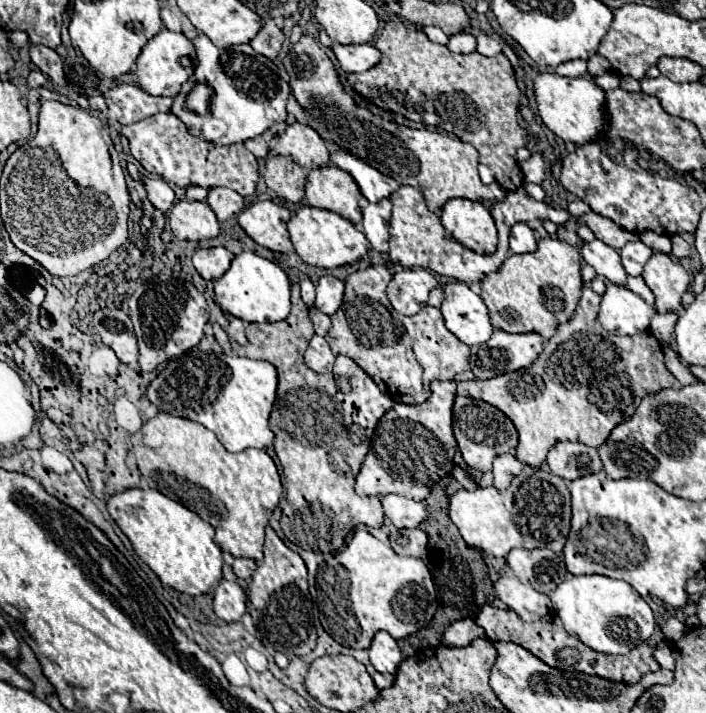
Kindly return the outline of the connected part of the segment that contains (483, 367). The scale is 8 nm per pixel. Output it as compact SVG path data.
M495 329L489 341L471 347L471 371L477 379L491 379L531 365L541 351L541 333L507 333Z

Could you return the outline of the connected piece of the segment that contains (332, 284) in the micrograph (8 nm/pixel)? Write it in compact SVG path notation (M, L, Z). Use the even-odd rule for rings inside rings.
M323 275L317 281L317 299L315 299L315 307L319 311L323 311L325 315L333 315L339 305L343 303L343 289L345 283L337 277L331 275Z

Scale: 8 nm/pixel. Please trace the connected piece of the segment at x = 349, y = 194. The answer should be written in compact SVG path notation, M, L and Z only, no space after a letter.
M335 165L313 169L307 175L305 199L311 207L333 211L351 221L353 225L361 223L359 203L363 195L359 193L355 179Z

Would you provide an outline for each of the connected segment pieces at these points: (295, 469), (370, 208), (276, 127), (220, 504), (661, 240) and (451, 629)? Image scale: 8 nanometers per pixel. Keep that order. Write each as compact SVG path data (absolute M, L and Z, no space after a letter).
M293 283L289 317L279 323L249 323L249 343L245 347L233 345L233 353L251 359L265 359L275 365L279 373L277 401L271 411L269 425L275 433L275 453L283 467L285 489L289 485L307 487L311 499L315 497L321 505L335 513L339 527L345 533L359 523L367 527L381 527L381 501L377 497L359 497L353 485L369 451L373 429L383 413L395 405L395 401L383 395L375 381L349 357L337 359L331 375L311 371L303 361L309 337L313 337L309 309L301 301L299 283Z
M383 199L379 203L369 203L363 207L363 233L369 241L369 247L385 253L389 247L389 219L391 219L391 201Z
M286 122L276 123L272 125L264 134L247 140L245 142L245 147L253 153L256 158L266 158L269 152L268 143L276 135L276 133L284 131L286 127Z
M157 413L153 419L143 423L143 427L131 435L131 447L137 459L137 467L149 481L149 487L161 491L163 495L169 495L171 499L181 501L187 509L195 511L203 521L207 521L215 529L215 543L225 553L231 553L233 557L249 557L257 563L263 561L265 527L273 509L283 497L277 467L263 449L245 449L241 453L229 453L219 443L219 439L203 425L169 413Z
M647 231L647 233L641 233L639 239L641 239L647 247L651 247L653 251L661 251L661 253L671 255L671 237L669 237L669 235L659 235L659 233Z
M463 619L463 621L455 621L447 627L447 631L441 639L441 645L445 645L445 647L467 647L477 637L487 639L483 629L479 629L479 625L475 625L473 619Z

